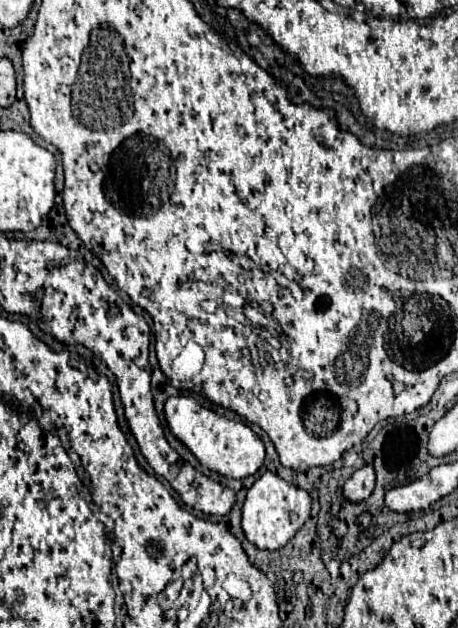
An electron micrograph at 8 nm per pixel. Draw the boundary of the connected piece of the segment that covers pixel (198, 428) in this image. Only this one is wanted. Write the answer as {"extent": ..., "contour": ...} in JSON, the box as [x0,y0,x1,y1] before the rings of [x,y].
{"extent":[165,396,265,478],"contour":[[[171,396],[165,402],[165,420],[173,436],[181,440],[203,466],[221,476],[247,478],[255,474],[265,460],[265,446],[249,426],[205,410],[189,396]]]}

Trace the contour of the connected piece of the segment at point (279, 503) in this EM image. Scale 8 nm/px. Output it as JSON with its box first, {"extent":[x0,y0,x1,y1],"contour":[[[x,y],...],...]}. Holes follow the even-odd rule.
{"extent":[241,472,311,552],"contour":[[[263,472],[255,480],[255,484],[247,490],[241,526],[243,526],[245,538],[253,546],[257,546],[259,550],[271,550],[273,552],[273,550],[283,548],[297,534],[297,530],[305,524],[309,514],[311,514],[311,496],[305,490],[287,484],[281,476],[277,476],[273,472]],[[289,512],[297,514],[295,522],[289,520]]]}

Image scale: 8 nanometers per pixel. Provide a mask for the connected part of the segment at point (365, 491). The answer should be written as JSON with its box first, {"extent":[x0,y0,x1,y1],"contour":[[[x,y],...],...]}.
{"extent":[343,466,375,502],"contour":[[[363,466],[361,470],[357,470],[343,486],[343,496],[349,502],[363,502],[371,496],[375,488],[375,470],[371,466]]]}

